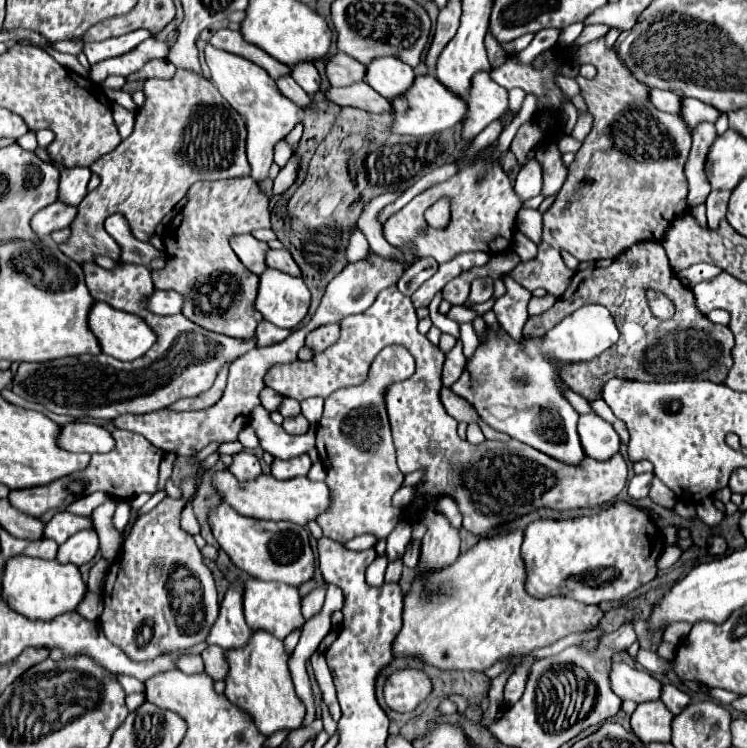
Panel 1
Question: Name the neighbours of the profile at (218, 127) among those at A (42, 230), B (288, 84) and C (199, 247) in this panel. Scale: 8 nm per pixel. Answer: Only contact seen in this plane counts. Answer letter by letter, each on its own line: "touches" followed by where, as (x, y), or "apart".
A: touches (74, 217)
B: apart
C: touches (211, 180)

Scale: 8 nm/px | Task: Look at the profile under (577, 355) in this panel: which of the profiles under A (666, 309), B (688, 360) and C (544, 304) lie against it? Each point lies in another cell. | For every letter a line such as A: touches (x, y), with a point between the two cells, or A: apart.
A: apart
B: touches (592, 357)
C: apart

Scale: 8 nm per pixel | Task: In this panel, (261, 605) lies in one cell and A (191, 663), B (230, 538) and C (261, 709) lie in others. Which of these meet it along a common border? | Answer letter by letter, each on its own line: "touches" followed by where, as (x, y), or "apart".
A: apart
B: touches (274, 581)
C: touches (269, 633)

